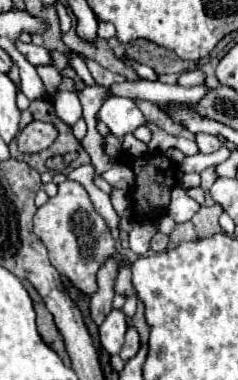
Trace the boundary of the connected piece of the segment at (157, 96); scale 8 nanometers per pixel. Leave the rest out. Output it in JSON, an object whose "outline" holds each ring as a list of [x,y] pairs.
{"outline":[[[125,81],[121,85],[111,85],[111,95],[121,97],[139,97],[153,101],[157,105],[163,103],[197,103],[209,89],[207,87],[181,87],[181,85],[165,85],[161,81]]]}

